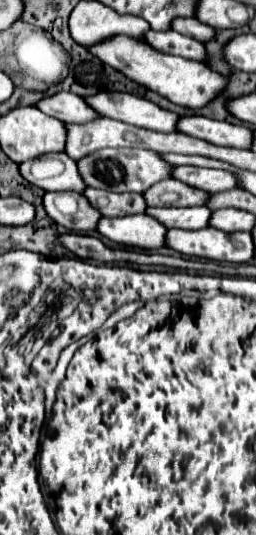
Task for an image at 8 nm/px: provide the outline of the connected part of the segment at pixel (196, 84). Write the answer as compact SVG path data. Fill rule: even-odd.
M113 38L111 42L101 42L99 46L91 46L89 52L95 54L103 64L125 74L129 80L165 96L173 104L193 108L193 110L213 102L213 98L217 98L221 90L225 90L229 84L227 76L211 70L203 62L157 52L151 46L143 46L143 42L135 42L135 38Z

